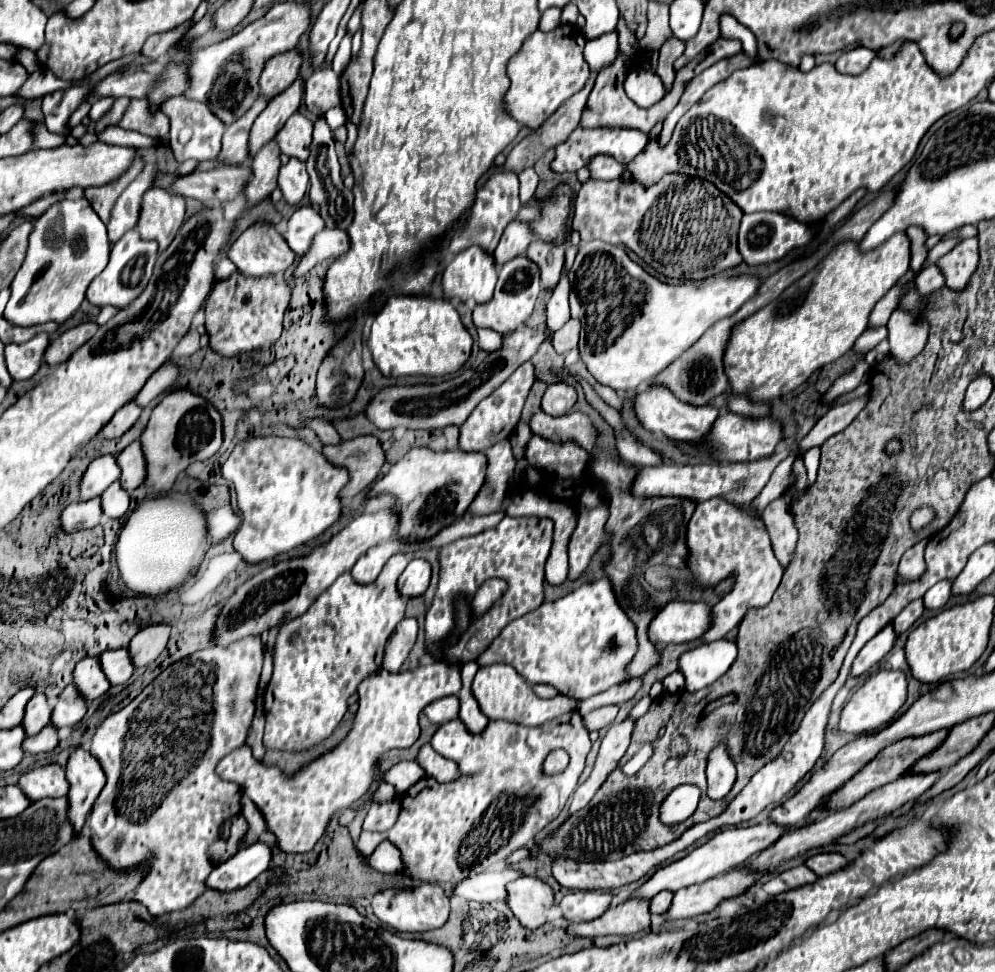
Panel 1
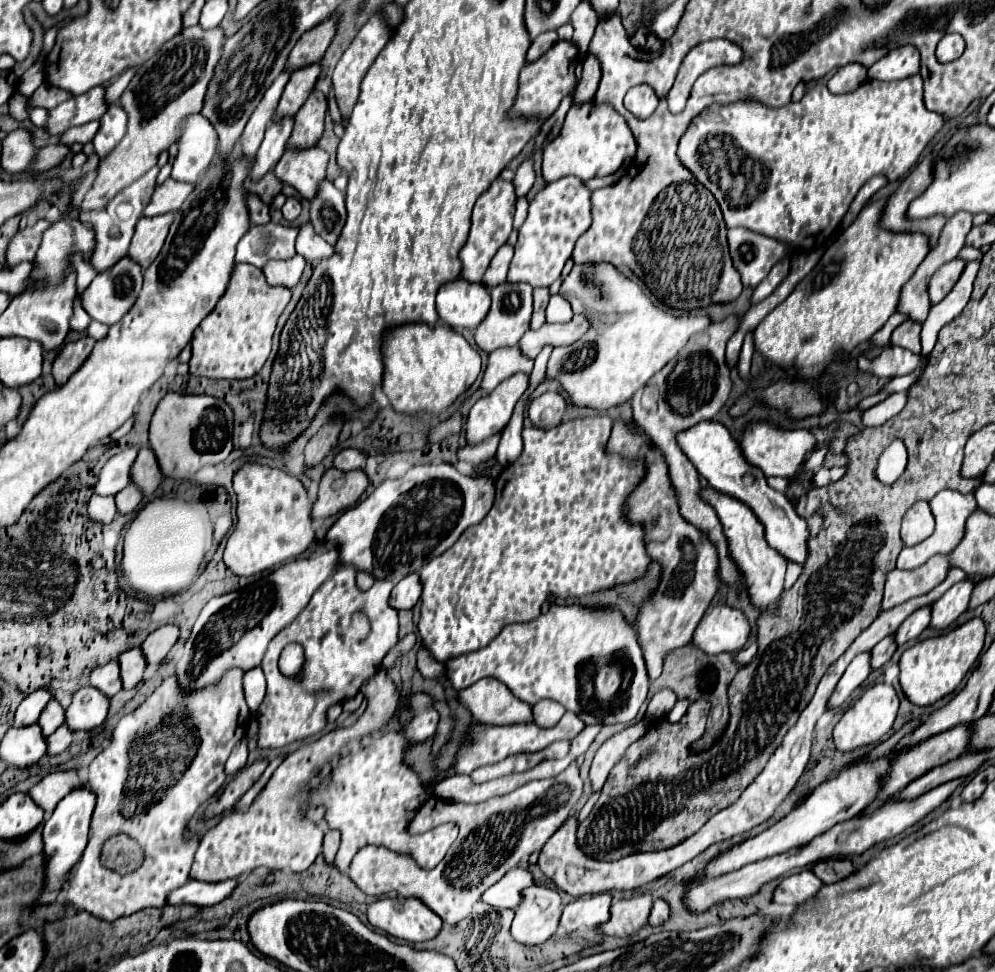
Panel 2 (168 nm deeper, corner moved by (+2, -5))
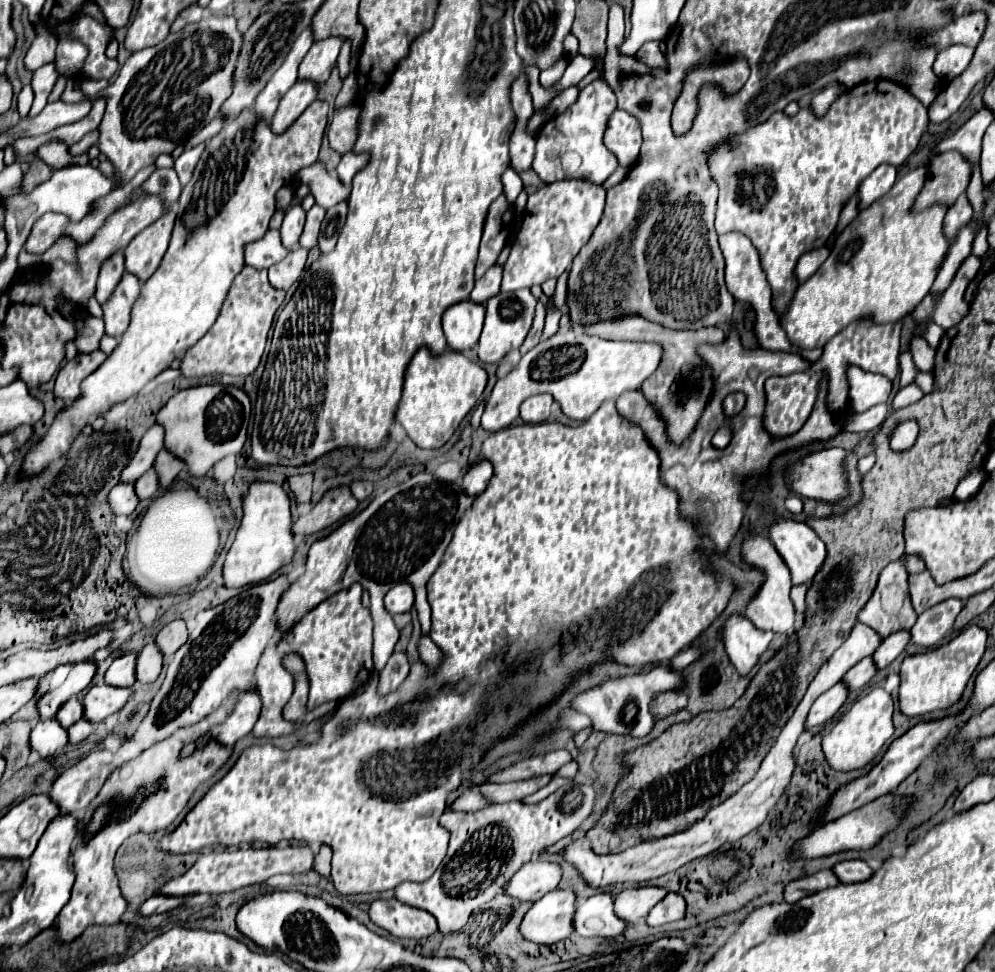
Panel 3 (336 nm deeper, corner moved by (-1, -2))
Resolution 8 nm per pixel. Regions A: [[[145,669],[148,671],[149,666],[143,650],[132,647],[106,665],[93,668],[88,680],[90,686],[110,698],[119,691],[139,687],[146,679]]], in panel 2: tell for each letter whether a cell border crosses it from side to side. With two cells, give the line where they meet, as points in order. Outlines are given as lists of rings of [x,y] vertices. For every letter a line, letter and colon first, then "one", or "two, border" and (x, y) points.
A: two, border (118, 658), (117, 665), (119, 667), (122, 689)

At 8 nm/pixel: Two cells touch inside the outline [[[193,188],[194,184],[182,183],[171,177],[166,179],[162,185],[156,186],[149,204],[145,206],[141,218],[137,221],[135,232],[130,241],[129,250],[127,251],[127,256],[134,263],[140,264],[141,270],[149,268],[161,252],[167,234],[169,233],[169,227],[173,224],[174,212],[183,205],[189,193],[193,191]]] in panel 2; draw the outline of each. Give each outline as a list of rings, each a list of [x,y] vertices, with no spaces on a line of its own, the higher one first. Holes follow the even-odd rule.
[[[169,177],[162,185],[156,186],[141,218],[157,217],[164,213],[177,211],[188,198],[189,193],[193,191],[193,188],[194,184],[182,183]]]
[[[174,212],[157,217],[139,218],[129,244],[127,256],[146,270],[155,261],[166,241],[169,227],[173,224]]]

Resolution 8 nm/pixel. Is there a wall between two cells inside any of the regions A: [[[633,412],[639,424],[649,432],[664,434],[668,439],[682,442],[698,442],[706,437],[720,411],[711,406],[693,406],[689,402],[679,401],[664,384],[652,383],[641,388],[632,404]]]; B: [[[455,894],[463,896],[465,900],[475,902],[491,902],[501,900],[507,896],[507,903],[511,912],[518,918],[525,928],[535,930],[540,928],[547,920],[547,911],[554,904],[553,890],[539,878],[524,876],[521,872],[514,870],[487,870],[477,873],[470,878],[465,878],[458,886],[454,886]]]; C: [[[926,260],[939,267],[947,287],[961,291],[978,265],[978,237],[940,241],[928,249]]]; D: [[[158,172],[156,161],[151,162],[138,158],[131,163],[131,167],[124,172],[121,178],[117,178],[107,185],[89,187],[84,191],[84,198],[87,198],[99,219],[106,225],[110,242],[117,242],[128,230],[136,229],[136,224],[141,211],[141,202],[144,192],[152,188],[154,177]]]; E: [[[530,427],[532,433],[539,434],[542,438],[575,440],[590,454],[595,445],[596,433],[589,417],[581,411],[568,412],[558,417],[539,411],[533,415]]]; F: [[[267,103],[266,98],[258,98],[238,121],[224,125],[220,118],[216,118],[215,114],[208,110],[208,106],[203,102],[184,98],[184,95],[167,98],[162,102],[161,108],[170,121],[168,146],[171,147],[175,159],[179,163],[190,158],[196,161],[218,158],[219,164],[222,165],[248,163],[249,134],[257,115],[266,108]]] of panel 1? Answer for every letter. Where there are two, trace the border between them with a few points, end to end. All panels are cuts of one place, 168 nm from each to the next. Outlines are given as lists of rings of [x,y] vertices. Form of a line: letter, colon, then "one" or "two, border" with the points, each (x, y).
A: one
B: two, border (522, 876), (510, 881), (505, 886), (507, 895)
C: two, border (958, 241), (946, 251), (935, 263)
D: two, border (145, 161), (141, 171), (124, 188), (112, 205), (106, 224)
E: one
F: two, border (226, 125), (221, 141), (217, 157)

